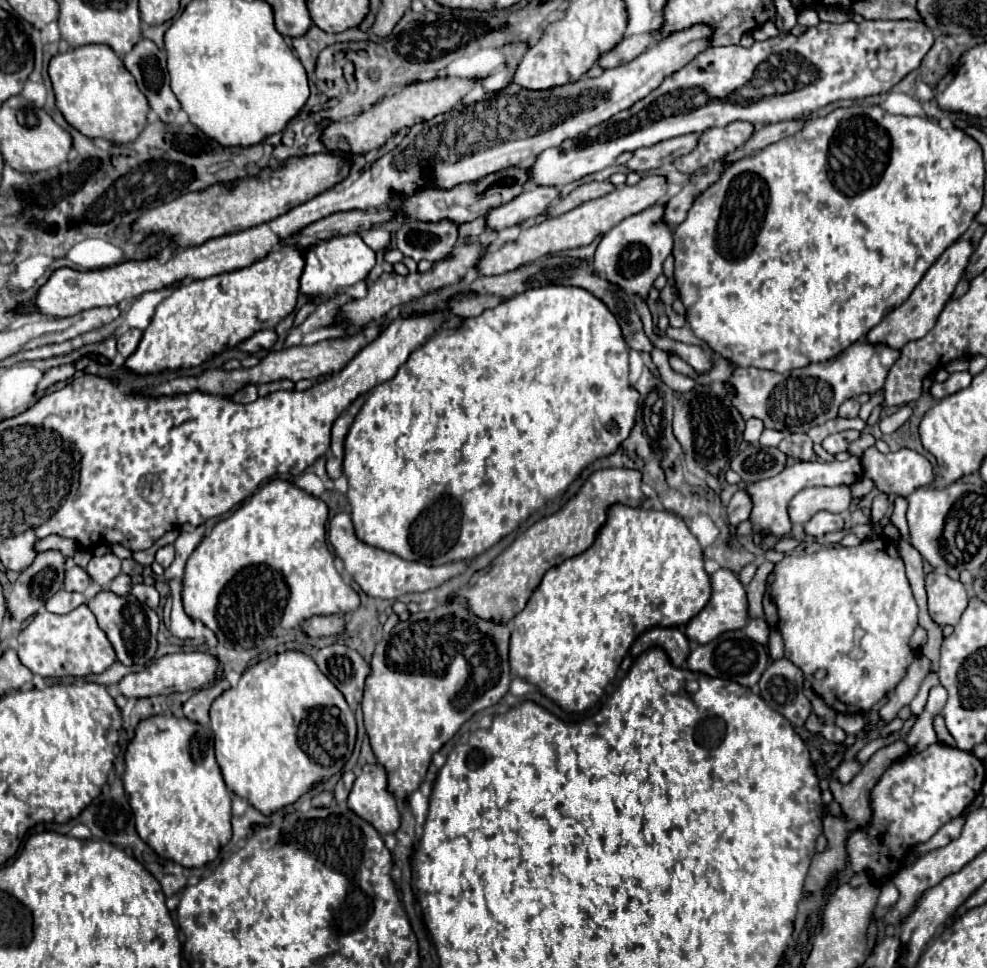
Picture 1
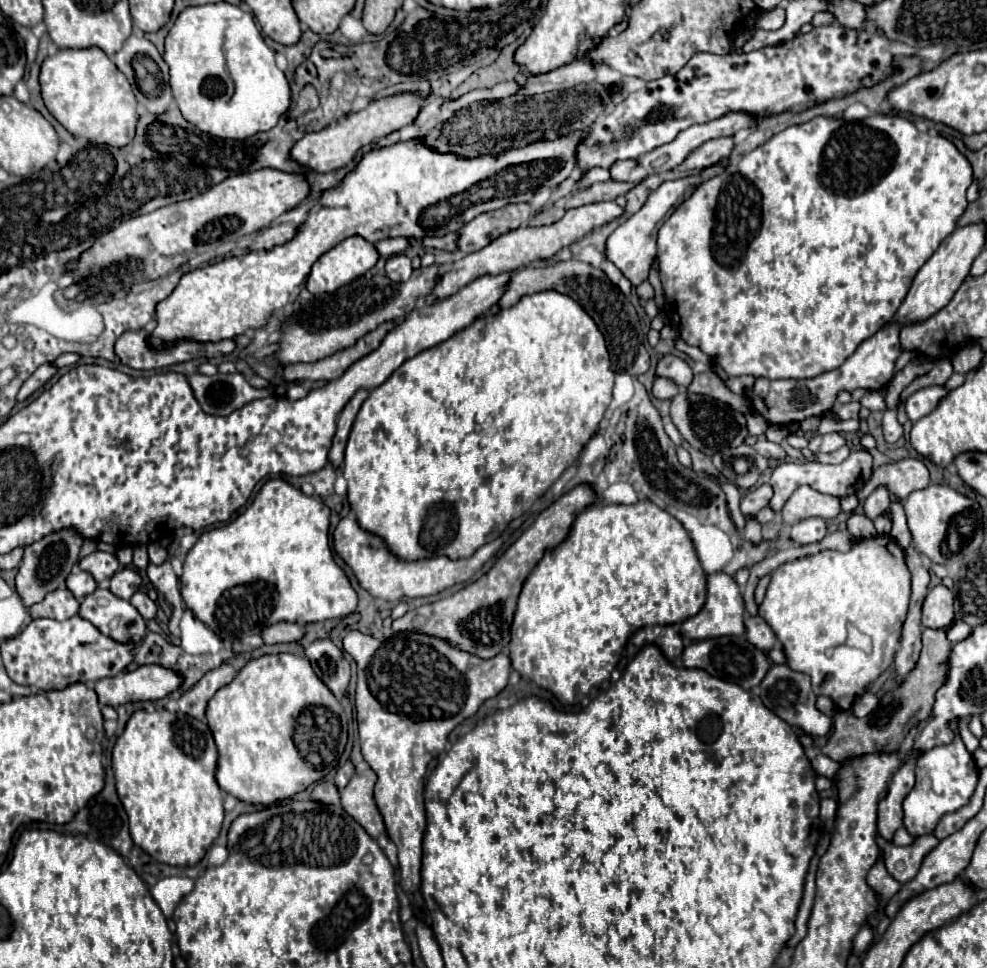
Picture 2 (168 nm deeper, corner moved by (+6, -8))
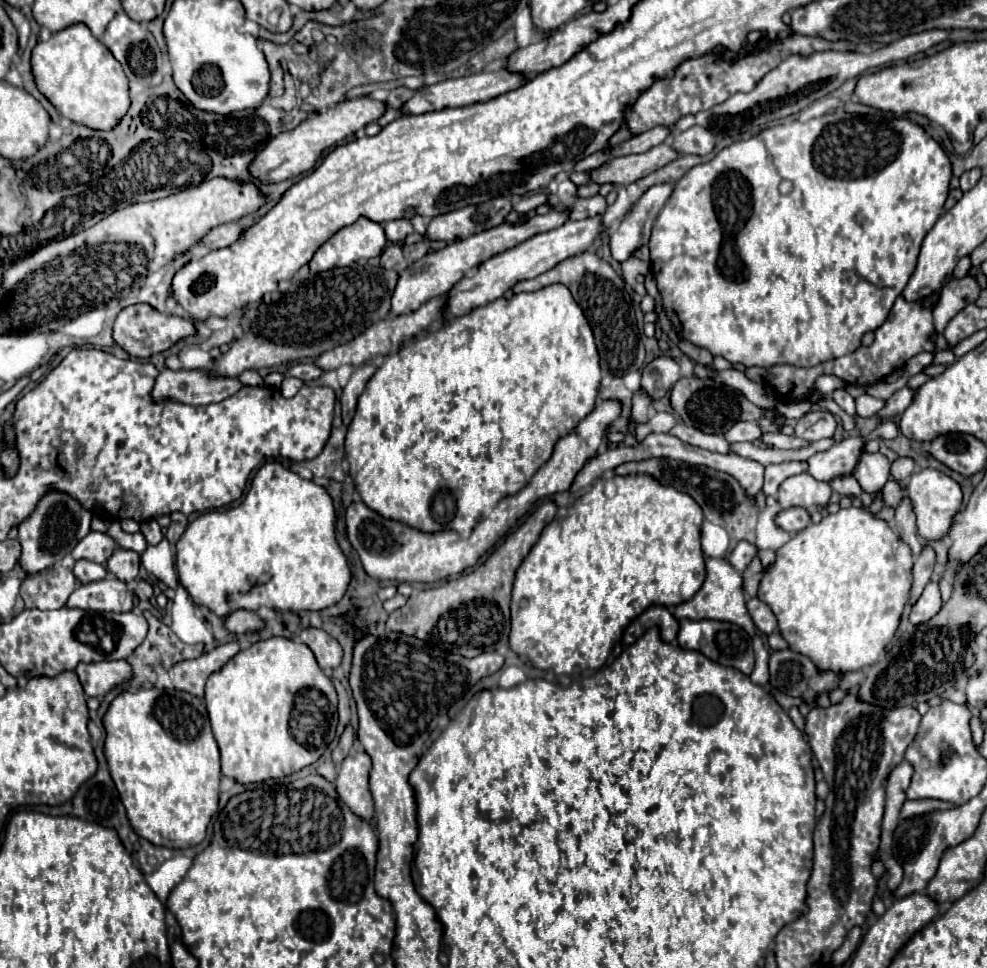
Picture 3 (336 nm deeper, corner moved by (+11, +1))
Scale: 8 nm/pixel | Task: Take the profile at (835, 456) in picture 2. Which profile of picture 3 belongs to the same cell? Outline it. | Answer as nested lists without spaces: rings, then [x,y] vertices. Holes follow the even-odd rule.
[[[780,430],[762,432],[760,442],[764,442],[764,444],[770,446],[770,448],[802,448],[802,446],[808,446],[806,440],[802,440],[802,438],[798,438],[798,436],[786,436],[786,434],[782,434]]]

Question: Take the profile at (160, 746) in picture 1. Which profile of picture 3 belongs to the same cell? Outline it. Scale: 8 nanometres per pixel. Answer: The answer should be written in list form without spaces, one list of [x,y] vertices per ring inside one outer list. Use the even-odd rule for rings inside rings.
[[[156,686],[136,692],[124,690],[110,702],[102,722],[106,730],[104,756],[110,776],[136,834],[166,848],[190,848],[200,844],[212,814],[218,810],[218,784],[222,778],[220,752],[210,730],[204,700],[180,690],[158,690]]]

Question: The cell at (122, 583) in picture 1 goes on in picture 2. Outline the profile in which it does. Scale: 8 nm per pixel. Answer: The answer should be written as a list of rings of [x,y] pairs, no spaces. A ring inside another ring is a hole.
[[[123,567],[111,577],[111,587],[109,589],[121,599],[129,599],[137,591],[139,585],[141,585],[139,573],[131,567]]]

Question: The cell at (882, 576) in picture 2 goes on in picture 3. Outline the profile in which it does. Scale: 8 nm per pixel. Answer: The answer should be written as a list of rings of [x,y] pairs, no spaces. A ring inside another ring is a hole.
[[[846,508],[846,510],[838,510],[836,514],[828,514],[824,516],[818,524],[810,524],[806,526],[804,530],[796,532],[790,542],[786,542],[778,552],[776,552],[776,562],[764,572],[764,578],[760,582],[760,590],[758,590],[758,598],[764,600],[774,616],[778,618],[778,630],[780,634],[786,638],[786,642],[790,644],[790,648],[794,652],[804,652],[808,658],[812,658],[812,662],[818,666],[818,668],[824,668],[824,670],[832,670],[836,674],[844,674],[844,672],[850,672],[850,670],[860,670],[868,664],[874,664],[880,656],[880,652],[886,648],[886,644],[894,638],[894,632],[898,628],[898,622],[900,622],[900,614],[910,598],[910,586],[912,586],[912,550],[910,546],[894,532],[894,528],[886,522],[886,520],[880,520],[876,518],[872,512],[864,510],[864,508]],[[838,632],[846,632],[842,638],[842,644],[838,644]]]

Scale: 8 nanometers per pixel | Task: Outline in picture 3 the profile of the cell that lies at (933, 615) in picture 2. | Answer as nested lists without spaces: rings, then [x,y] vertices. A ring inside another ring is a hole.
[[[930,582],[922,596],[918,598],[918,602],[912,606],[912,612],[910,612],[910,622],[916,626],[916,624],[924,624],[928,622],[938,610],[942,608],[942,600],[940,600],[940,590],[938,590],[938,584]]]

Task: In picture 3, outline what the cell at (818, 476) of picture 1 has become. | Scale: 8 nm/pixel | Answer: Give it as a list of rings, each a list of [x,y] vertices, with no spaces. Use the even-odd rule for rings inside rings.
[[[846,438],[834,444],[826,452],[818,452],[808,460],[808,472],[816,480],[832,480],[836,476],[846,476],[854,472],[866,438]]]

